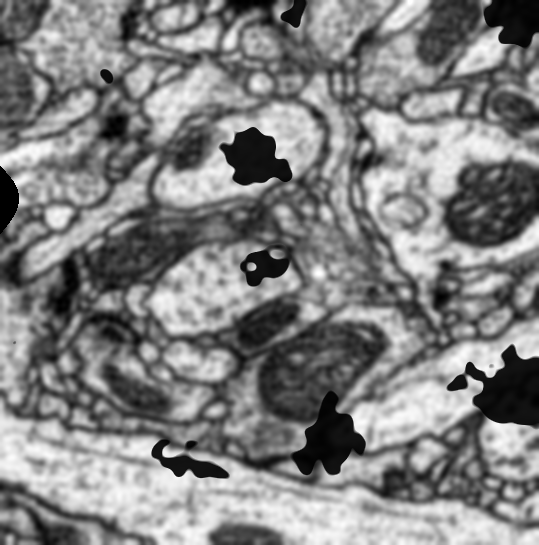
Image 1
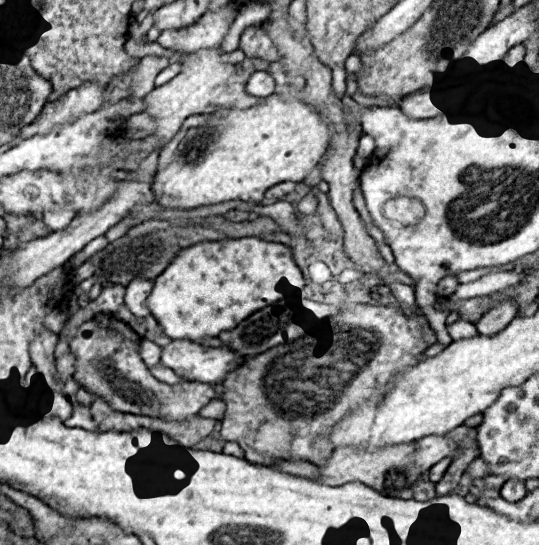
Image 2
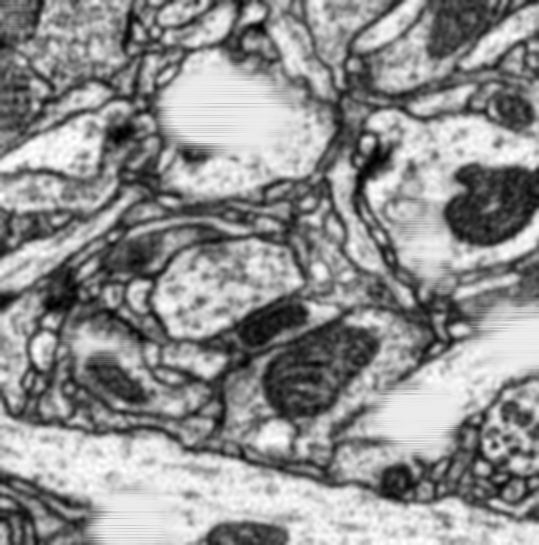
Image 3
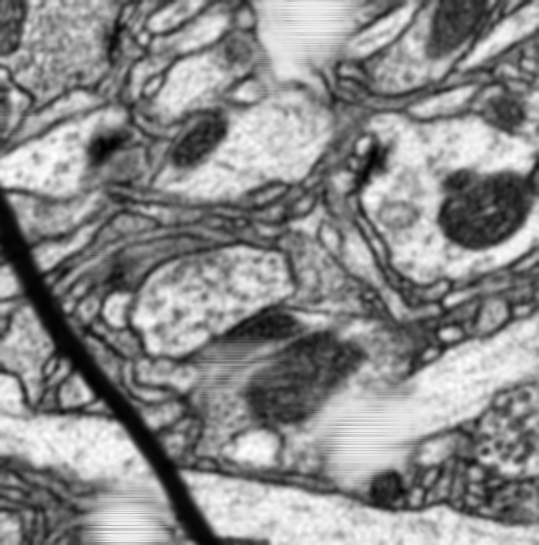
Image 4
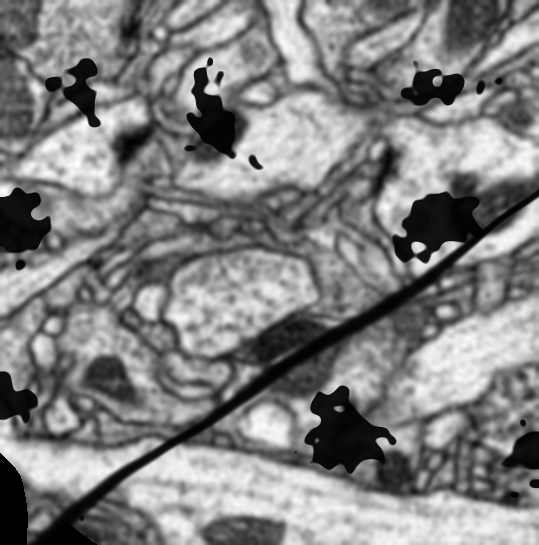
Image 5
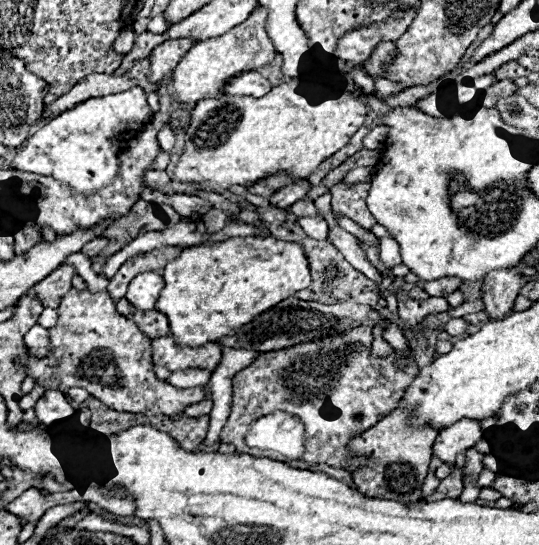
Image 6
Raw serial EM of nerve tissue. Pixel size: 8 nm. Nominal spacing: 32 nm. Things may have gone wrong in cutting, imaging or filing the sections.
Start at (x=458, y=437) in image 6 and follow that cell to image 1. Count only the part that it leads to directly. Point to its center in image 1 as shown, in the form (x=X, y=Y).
(x=425, y=452)

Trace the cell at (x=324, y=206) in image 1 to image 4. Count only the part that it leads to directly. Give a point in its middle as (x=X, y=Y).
(x=328, y=236)

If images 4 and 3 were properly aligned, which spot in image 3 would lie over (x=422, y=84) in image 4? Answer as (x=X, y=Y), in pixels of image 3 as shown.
(x=427, y=81)

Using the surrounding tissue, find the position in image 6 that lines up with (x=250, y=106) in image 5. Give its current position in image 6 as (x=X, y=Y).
(x=244, y=98)

